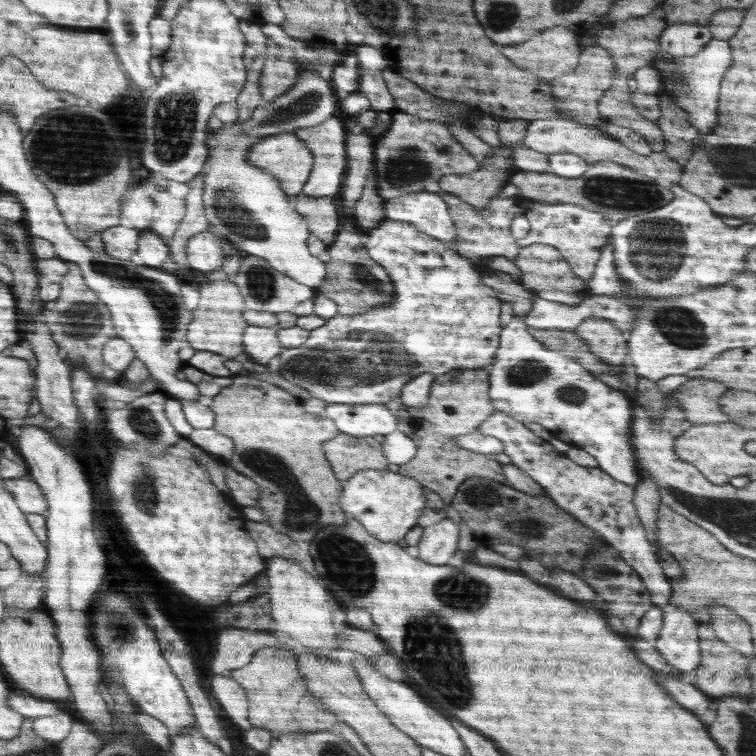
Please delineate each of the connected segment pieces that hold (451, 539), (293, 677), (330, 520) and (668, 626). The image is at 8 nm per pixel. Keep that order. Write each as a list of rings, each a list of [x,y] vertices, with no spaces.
[[[445,518],[438,524],[424,527],[417,544],[418,558],[432,565],[446,565],[458,550],[459,527],[452,519]]]
[[[264,647],[254,653],[252,660],[230,676],[244,687],[249,700],[248,718],[252,726],[269,728],[274,738],[284,733],[308,734],[330,730],[340,720],[330,714],[322,703],[308,691],[306,679],[294,653],[276,647]]]
[[[234,376],[234,386],[230,384],[222,388],[220,394],[212,398],[210,408],[214,410],[216,418],[214,430],[228,436],[234,443],[234,452],[225,462],[259,486],[257,507],[269,516],[267,521],[272,528],[304,546],[320,529],[328,525],[340,526],[346,520],[346,516],[338,506],[343,482],[334,476],[331,464],[322,449],[324,442],[336,438],[340,433],[331,418],[304,412],[303,401],[268,382],[248,376]]]
[[[670,608],[666,610],[664,615],[663,627],[659,637],[652,642],[654,648],[662,654],[667,663],[682,673],[681,676],[692,674],[701,661],[699,647],[700,629],[700,623],[692,617],[691,613],[678,608]]]

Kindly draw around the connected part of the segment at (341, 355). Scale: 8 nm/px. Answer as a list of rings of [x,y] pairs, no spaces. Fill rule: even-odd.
[[[386,220],[382,222],[378,228],[372,230],[370,234],[370,242],[366,244],[368,246],[368,254],[374,262],[378,262],[380,266],[384,266],[384,270],[390,276],[390,280],[394,282],[394,288],[396,288],[396,296],[392,300],[392,304],[386,306],[374,306],[370,308],[368,312],[362,312],[358,316],[334,316],[334,318],[328,319],[328,322],[320,328],[310,331],[308,340],[298,346],[298,348],[284,348],[282,354],[280,354],[280,368],[278,372],[290,380],[292,384],[301,386],[304,390],[307,390],[311,396],[320,398],[321,401],[325,401],[327,404],[386,404],[388,400],[400,396],[401,388],[411,378],[417,377],[424,373],[432,373],[433,376],[441,375],[444,373],[450,373],[452,370],[478,370],[485,369],[486,366],[490,366],[495,361],[495,354],[499,346],[500,337],[500,322],[498,322],[498,316],[501,314],[501,302],[498,302],[496,292],[484,284],[480,284],[480,276],[482,276],[482,266],[478,266],[476,262],[472,262],[470,258],[464,258],[464,256],[458,256],[456,254],[456,244],[450,244],[450,246],[444,246],[440,244],[438,240],[418,232],[412,224],[404,224],[404,222],[392,222],[392,220]],[[432,268],[442,268],[442,270],[452,270],[454,272],[454,278],[448,278],[450,282],[456,280],[454,286],[424,286],[424,272],[426,270],[432,270]]]

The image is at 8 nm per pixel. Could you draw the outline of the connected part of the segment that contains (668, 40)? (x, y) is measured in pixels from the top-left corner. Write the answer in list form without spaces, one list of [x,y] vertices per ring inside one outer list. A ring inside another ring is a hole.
[[[667,24],[659,36],[659,48],[672,56],[694,56],[713,39],[707,25]]]

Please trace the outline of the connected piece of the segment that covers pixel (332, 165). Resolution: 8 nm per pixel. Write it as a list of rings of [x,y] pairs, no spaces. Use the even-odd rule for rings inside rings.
[[[333,115],[318,126],[310,126],[295,130],[293,133],[300,140],[303,140],[314,155],[313,169],[310,172],[308,181],[304,183],[301,192],[308,196],[331,196],[336,194],[342,188],[344,174],[347,170],[346,156],[346,131],[343,120],[337,115]]]

